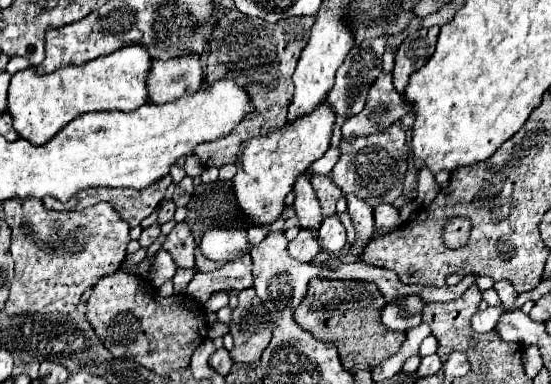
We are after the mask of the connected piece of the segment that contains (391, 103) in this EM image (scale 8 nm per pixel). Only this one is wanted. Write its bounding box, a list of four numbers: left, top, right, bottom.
[343,71,413,141]

